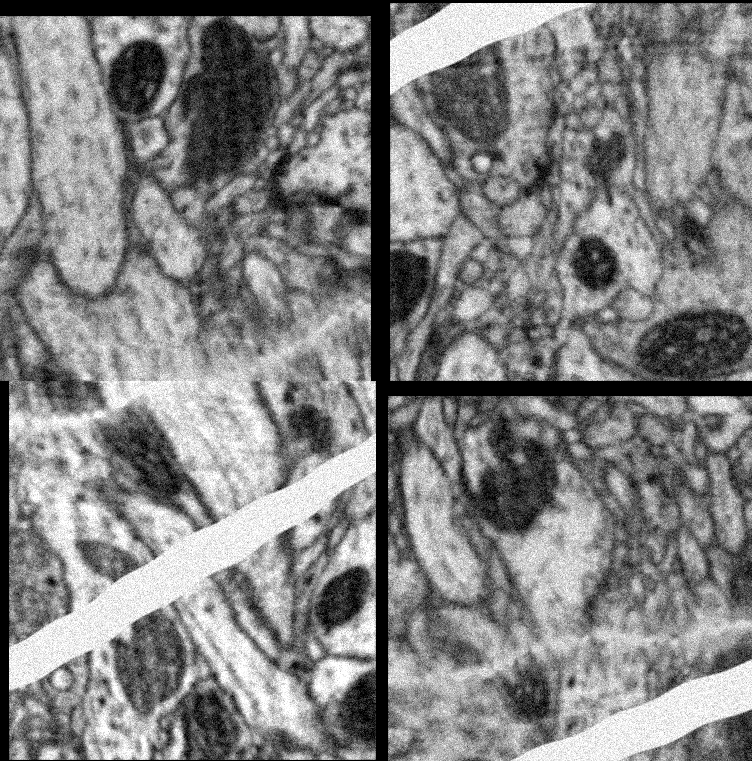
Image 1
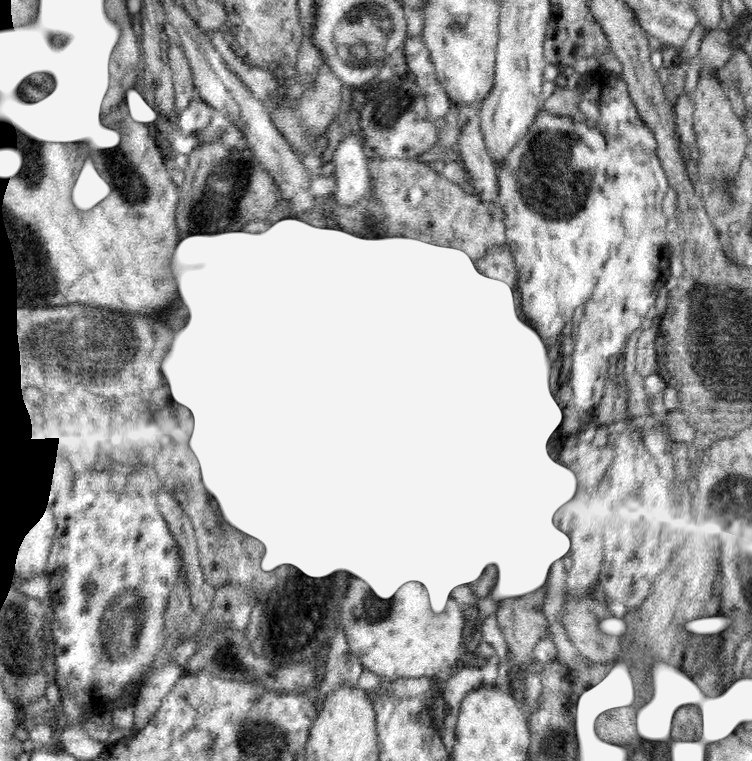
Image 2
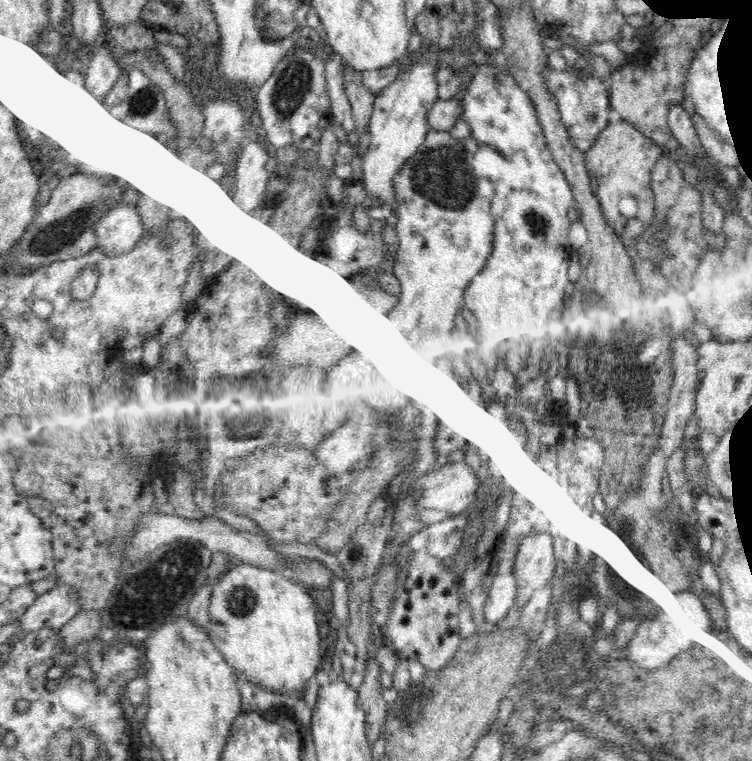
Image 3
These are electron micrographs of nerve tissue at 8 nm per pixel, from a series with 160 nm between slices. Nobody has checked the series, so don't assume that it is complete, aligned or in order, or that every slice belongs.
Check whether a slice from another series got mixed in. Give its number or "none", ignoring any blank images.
none

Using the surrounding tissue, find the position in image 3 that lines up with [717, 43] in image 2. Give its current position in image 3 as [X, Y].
[630, 64]

